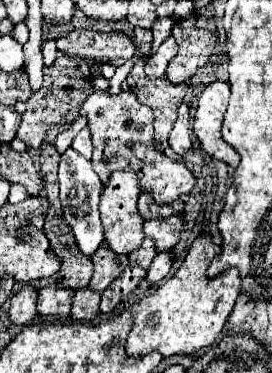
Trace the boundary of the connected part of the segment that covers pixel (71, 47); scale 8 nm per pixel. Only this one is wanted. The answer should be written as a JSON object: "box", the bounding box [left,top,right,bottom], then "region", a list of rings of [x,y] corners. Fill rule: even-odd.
{"box":[57,29,135,65],"region":[[[75,29],[57,39],[57,49],[69,57],[93,59],[95,63],[123,65],[135,55],[133,41],[123,33],[95,33],[89,29]]]}

